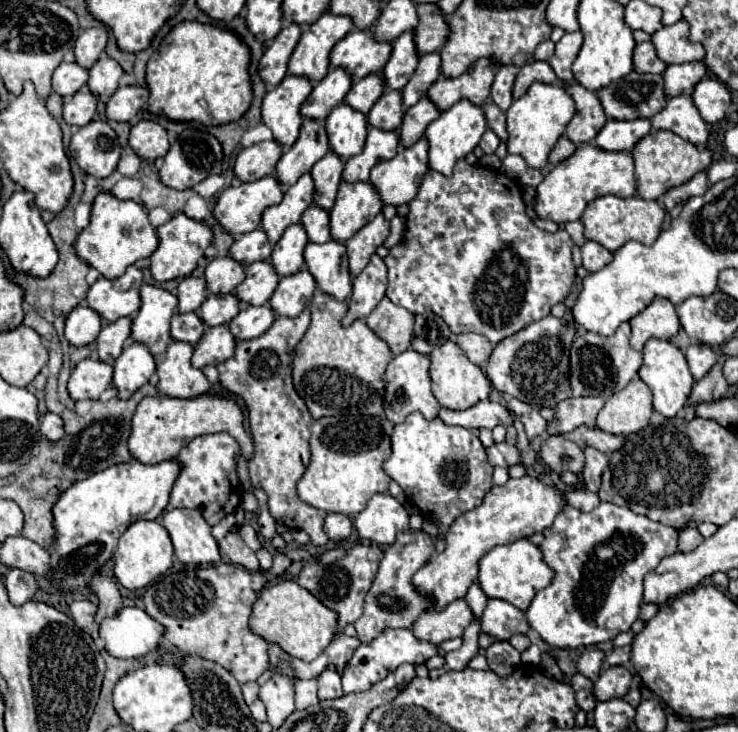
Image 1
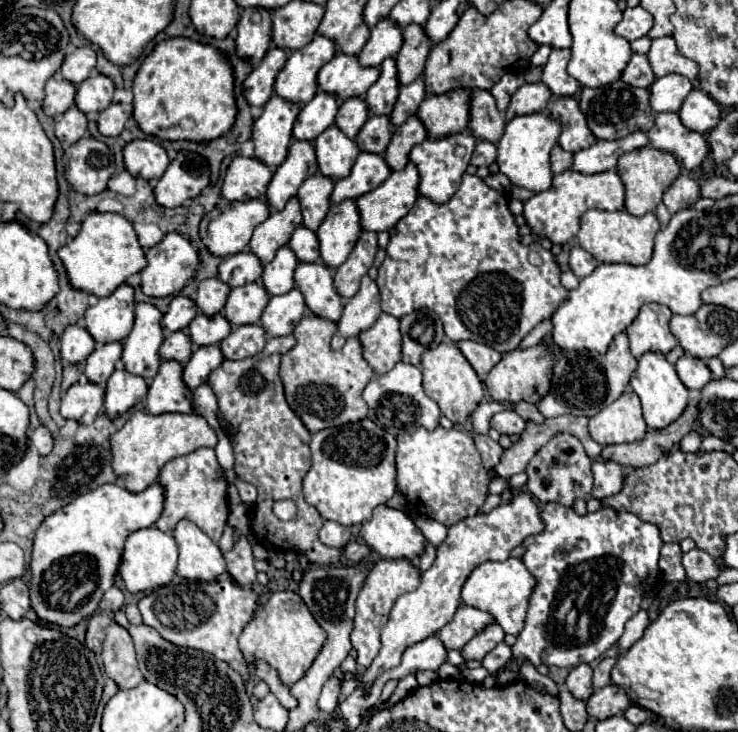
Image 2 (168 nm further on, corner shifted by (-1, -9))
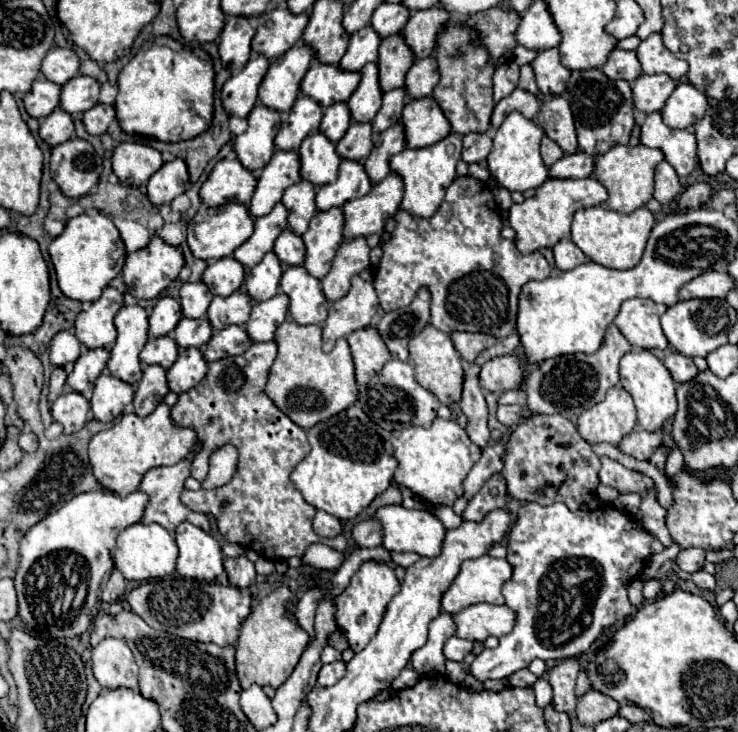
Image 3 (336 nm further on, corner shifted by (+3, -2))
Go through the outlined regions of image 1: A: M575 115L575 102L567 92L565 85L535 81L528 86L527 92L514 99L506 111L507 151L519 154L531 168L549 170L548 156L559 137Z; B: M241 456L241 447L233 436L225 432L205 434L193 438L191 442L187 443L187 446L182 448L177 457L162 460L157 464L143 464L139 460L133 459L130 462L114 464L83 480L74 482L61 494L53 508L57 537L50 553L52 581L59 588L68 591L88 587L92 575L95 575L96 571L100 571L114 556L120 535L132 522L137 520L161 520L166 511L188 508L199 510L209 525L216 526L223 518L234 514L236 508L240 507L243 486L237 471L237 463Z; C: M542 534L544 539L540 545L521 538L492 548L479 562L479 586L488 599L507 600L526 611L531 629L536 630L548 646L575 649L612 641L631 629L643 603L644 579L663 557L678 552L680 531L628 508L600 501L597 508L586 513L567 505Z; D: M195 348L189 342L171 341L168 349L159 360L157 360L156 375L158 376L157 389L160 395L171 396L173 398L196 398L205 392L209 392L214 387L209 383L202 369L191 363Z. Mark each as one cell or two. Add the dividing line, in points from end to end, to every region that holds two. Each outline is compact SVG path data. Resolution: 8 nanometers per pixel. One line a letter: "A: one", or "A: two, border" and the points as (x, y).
A: one
B: two, border (177, 457), (180, 462), (180, 469), (171, 486), (166, 510)
C: two, border (540, 545), (544, 561), (554, 571), (554, 575), (550, 582), (531, 599), (526, 610)
D: one

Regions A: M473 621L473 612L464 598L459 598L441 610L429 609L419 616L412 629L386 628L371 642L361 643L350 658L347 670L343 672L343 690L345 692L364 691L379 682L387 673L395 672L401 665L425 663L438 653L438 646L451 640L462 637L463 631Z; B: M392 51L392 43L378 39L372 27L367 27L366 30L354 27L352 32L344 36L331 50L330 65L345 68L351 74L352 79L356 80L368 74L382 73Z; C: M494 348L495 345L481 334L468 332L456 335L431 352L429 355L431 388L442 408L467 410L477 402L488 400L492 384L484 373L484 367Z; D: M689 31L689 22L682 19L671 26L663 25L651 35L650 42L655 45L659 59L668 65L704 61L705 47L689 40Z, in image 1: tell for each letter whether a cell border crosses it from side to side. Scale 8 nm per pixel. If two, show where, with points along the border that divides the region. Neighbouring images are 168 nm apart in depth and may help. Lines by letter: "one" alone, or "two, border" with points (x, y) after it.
A: two, border (412, 629), (412, 633), (418, 639), (433, 643), (437, 647)
B: one
C: two, border (453, 339), (459, 350), (469, 360), (483, 369)
D: one

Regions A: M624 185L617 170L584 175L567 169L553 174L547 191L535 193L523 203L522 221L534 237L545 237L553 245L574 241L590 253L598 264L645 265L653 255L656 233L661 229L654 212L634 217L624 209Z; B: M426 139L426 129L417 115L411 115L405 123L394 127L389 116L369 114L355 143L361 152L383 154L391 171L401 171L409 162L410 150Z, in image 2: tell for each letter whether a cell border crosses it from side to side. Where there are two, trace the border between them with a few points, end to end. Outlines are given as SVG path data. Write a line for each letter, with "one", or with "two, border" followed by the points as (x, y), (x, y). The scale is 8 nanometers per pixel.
A: two, border (623, 209), (587, 210), (579, 218), (574, 240)
B: two, border (394, 127), (390, 132), (390, 137), (383, 154)

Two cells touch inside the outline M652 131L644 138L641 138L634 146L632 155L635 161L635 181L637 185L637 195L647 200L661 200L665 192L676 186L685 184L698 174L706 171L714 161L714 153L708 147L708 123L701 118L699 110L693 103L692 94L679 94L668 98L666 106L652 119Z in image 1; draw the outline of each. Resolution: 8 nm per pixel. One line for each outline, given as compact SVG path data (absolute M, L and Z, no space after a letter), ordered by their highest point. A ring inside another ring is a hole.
M692 94L668 98L666 106L652 119L653 130L670 130L677 136L702 147L708 143L708 123L701 118Z
M652 130L634 146L635 181L637 195L647 200L661 200L665 192L685 184L698 174L706 171L714 161L714 153L708 145L691 144L670 130Z

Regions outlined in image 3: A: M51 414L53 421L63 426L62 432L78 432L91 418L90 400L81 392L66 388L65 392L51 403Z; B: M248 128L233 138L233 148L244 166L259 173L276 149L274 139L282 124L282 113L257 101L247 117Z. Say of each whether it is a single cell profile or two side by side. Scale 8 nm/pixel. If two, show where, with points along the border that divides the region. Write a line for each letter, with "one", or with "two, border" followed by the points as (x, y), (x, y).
A: one
B: one

